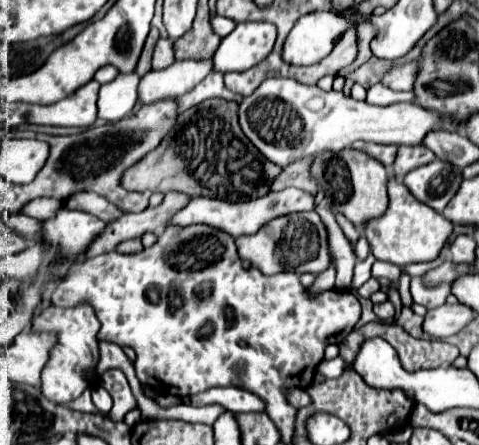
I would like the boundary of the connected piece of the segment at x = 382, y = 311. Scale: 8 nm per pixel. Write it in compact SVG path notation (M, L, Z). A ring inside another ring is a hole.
M385 301L385 303L379 303L379 305L373 305L373 311L377 315L379 321L391 321L393 315L395 315L395 309L391 305L391 301Z

